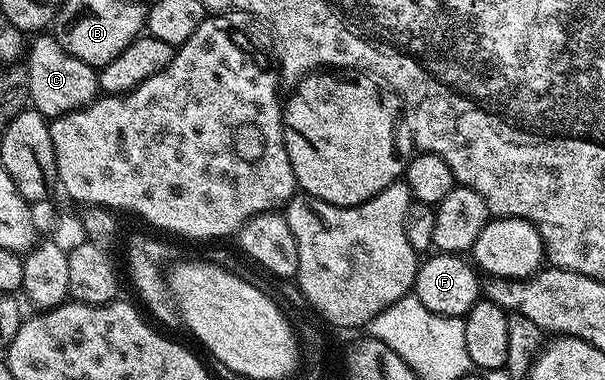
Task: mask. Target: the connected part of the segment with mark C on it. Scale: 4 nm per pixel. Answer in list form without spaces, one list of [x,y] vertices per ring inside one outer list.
[[[46,35],[33,36],[26,53],[28,99],[31,108],[37,109],[43,117],[51,119],[91,105],[98,96],[97,70],[82,63],[82,59],[74,59],[74,55],[67,53],[57,43],[55,36],[44,36]]]

